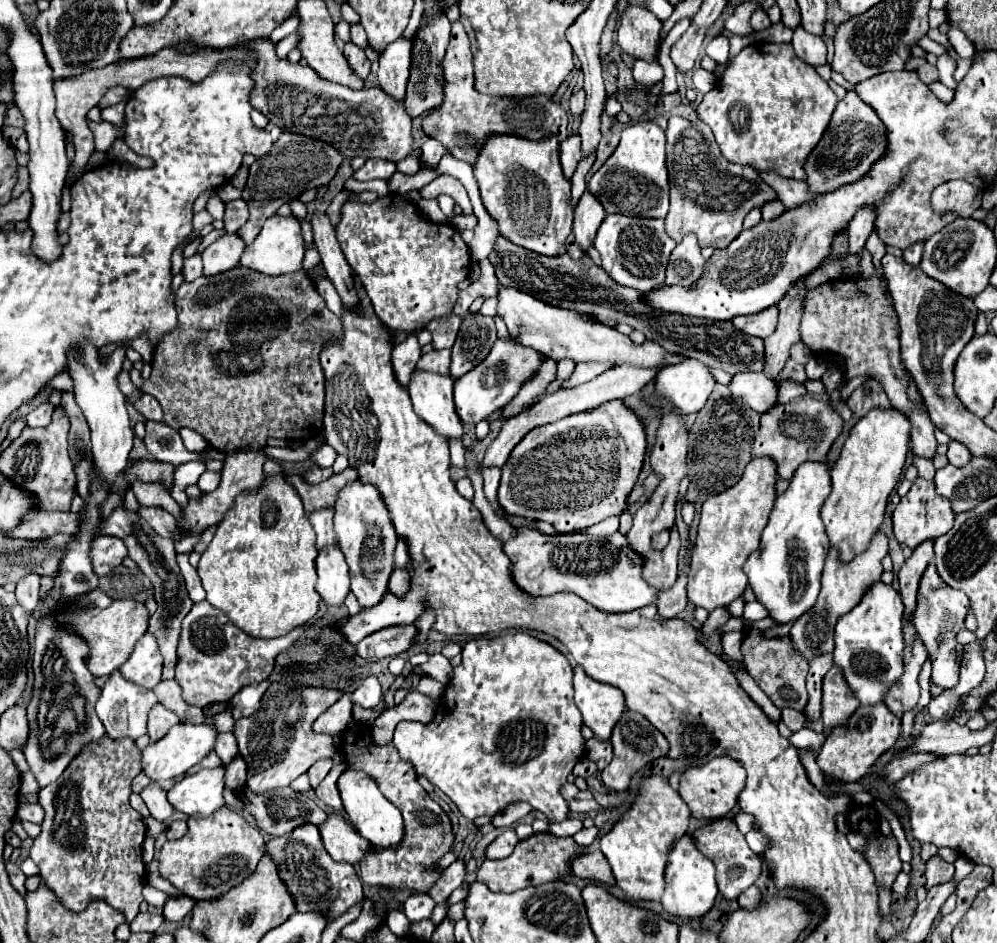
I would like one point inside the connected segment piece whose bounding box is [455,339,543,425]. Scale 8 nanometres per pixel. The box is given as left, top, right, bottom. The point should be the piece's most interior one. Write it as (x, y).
(487, 388)

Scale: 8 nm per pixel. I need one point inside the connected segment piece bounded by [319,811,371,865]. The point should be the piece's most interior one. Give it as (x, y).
(343, 843)

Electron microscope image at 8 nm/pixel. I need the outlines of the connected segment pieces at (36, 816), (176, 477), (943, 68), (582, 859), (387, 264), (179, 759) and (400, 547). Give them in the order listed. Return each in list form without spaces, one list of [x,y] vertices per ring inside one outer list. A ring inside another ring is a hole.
[[[39,803],[37,805],[19,805],[17,817],[19,819],[29,819],[33,823],[41,823],[43,821],[43,807]]]
[[[189,461],[189,463],[177,465],[175,471],[173,471],[173,487],[171,487],[169,495],[171,495],[177,503],[185,505],[185,503],[187,503],[187,493],[185,493],[185,489],[187,489],[189,485],[195,485],[197,479],[199,479],[199,475],[201,475],[203,471],[205,471],[205,463],[201,463],[201,461]]]
[[[939,57],[937,61],[937,69],[939,69],[939,81],[953,90],[957,87],[957,81],[953,79],[953,71],[955,71],[955,61],[951,57]]]
[[[601,851],[583,853],[583,855],[575,857],[571,871],[577,877],[591,877],[591,879],[603,883],[603,885],[615,885],[613,871],[611,871],[605,855],[601,855]]]
[[[389,193],[373,203],[347,201],[341,207],[341,221],[335,227],[337,241],[341,243],[343,255],[351,269],[355,269],[367,291],[375,315],[391,331],[415,331],[423,329],[431,319],[441,315],[451,315],[457,301],[457,285],[469,273],[469,247],[461,239],[459,231],[449,223],[431,223],[423,219],[415,203],[403,199],[403,195]]]
[[[177,723],[177,727],[171,727],[165,737],[161,737],[155,743],[149,743],[141,751],[141,765],[143,773],[151,781],[161,781],[161,779],[173,779],[183,775],[187,769],[197,765],[211,749],[213,749],[213,739],[217,735],[217,729],[213,725],[189,725],[189,723]]]
[[[399,539],[397,547],[395,547],[395,563],[397,563],[399,567],[405,567],[405,569],[407,569],[407,561],[409,561],[409,553],[407,553],[405,541]]]

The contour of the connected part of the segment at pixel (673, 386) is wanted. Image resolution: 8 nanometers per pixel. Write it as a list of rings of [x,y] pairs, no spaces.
[[[685,359],[675,365],[667,365],[659,371],[657,393],[667,409],[679,409],[683,415],[697,413],[713,393],[715,377],[709,367],[697,359]]]

